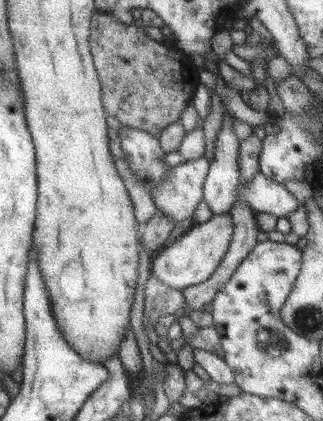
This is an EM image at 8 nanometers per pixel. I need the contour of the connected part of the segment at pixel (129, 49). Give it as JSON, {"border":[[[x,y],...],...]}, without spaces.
{"border":[[[95,12],[92,16],[91,34],[89,38],[93,61],[101,80],[102,101],[108,116],[114,116],[122,124],[147,130],[158,136],[163,128],[181,118],[184,108],[194,98],[198,74],[202,70],[192,63],[190,55],[173,45],[152,40],[143,28],[124,24],[110,12]]]}

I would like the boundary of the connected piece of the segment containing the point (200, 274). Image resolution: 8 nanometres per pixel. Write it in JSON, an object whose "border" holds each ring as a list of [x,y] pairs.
{"border":[[[229,212],[213,214],[206,222],[194,223],[182,237],[160,249],[152,263],[153,276],[176,290],[184,290],[187,286],[194,286],[208,280],[216,267],[220,266],[222,258],[232,243],[233,230],[234,223]]]}

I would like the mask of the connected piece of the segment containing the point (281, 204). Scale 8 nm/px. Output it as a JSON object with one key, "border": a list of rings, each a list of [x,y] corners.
{"border":[[[256,173],[252,179],[241,183],[237,200],[249,202],[256,212],[268,212],[277,217],[287,217],[299,205],[297,198],[283,184],[262,173]]]}

